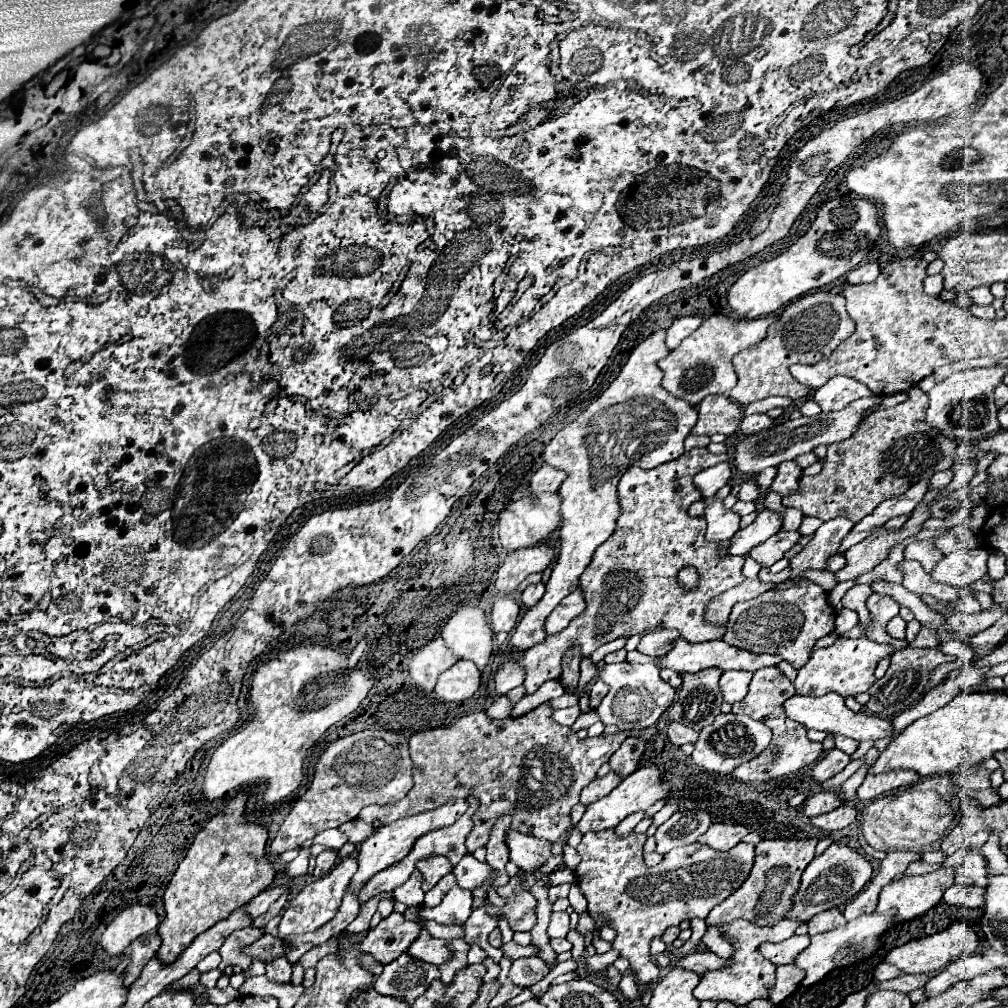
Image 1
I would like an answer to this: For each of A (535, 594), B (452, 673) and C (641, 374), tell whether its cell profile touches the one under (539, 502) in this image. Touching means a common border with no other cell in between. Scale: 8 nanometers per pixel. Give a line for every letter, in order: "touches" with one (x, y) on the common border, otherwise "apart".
A: apart
B: apart
C: touches (560, 511)

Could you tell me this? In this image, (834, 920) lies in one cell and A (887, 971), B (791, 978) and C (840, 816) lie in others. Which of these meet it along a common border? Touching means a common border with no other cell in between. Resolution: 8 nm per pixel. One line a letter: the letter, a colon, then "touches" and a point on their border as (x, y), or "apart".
A: apart
B: apart
C: apart

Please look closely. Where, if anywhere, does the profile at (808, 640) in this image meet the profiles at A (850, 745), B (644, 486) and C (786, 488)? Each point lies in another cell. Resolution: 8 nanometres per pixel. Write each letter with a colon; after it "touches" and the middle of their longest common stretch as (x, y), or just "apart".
A: apart
B: touches (725, 631)
C: apart

